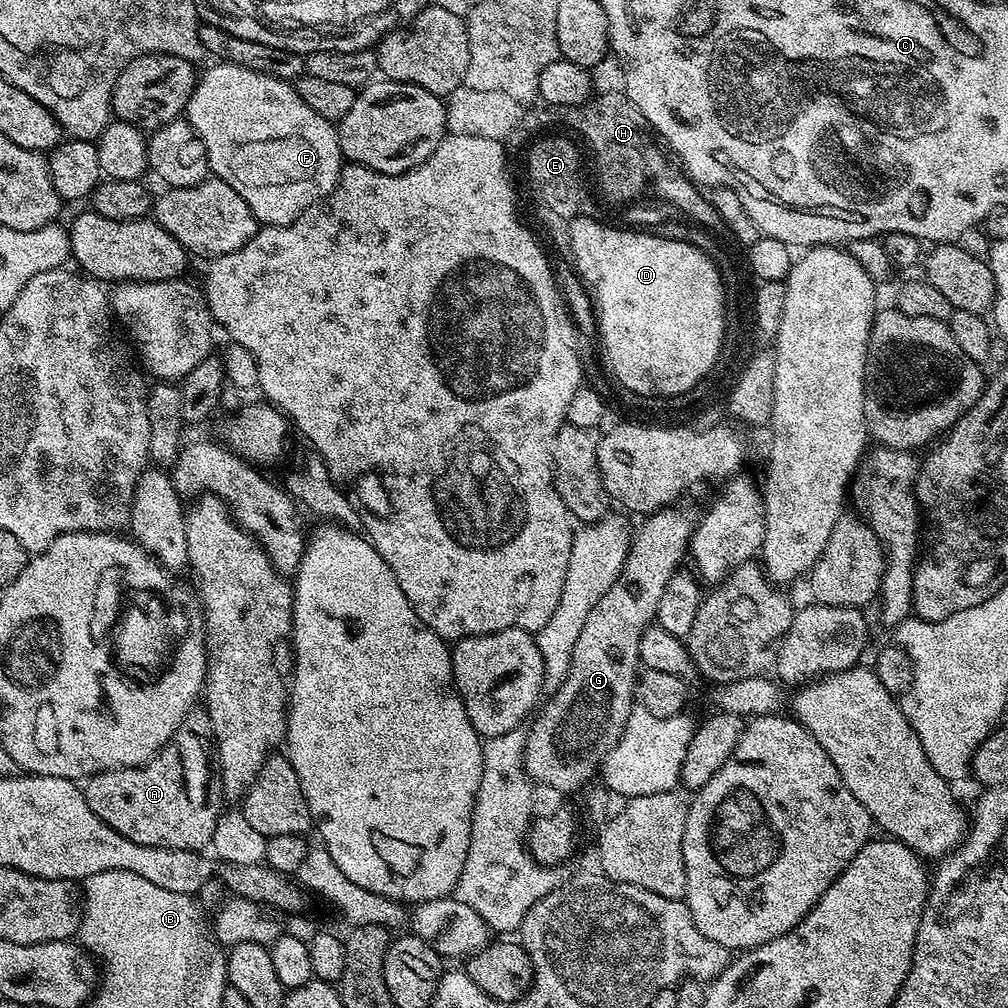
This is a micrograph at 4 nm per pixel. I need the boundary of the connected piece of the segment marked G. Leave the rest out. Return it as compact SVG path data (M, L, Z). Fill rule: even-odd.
M661 510L658 518L649 515L641 528L639 525L632 541L632 549L616 584L610 586L610 590L606 590L602 598L598 598L594 610L590 610L590 618L586 618L586 626L582 626L578 634L578 642L574 642L568 679L555 694L549 695L552 696L549 700L547 697L543 701L539 709L540 721L537 722L536 729L528 732L526 749L526 767L537 785L545 784L548 788L568 792L579 784L590 783L595 776L597 779L604 759L610 754L610 750L614 750L626 730L626 722L637 699L636 685L642 668L640 639L655 621L658 602L662 602L662 594L666 591L666 582L670 582L673 574L683 565L680 563L689 555L692 534L698 523L695 515L687 517L682 512L672 511L676 510Z

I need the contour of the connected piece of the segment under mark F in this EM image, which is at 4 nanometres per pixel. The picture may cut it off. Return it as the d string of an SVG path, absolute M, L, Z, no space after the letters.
M195 88L188 100L186 119L206 146L211 175L226 182L226 186L234 186L261 225L292 224L301 212L325 200L340 180L340 139L336 137L333 121L314 114L314 110L298 98L298 94L280 96L280 92L228 92L228 88Z

